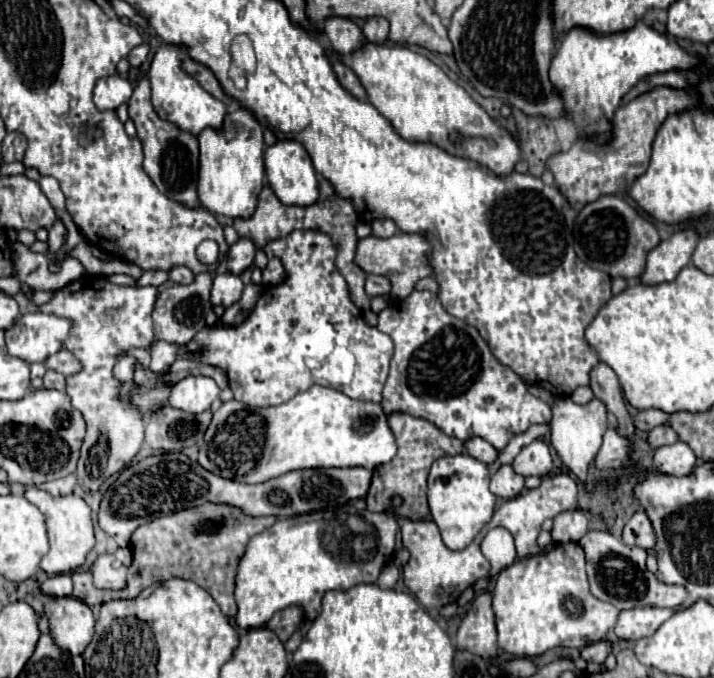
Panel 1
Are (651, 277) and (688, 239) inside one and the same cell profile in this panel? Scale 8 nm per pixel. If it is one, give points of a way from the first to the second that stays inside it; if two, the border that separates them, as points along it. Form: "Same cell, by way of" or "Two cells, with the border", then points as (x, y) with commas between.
Same cell, by way of (651, 274)

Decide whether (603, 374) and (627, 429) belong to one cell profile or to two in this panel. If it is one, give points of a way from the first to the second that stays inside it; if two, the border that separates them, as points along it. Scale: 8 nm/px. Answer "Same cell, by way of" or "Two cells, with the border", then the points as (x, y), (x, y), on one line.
Same cell, by way of (612, 402)

